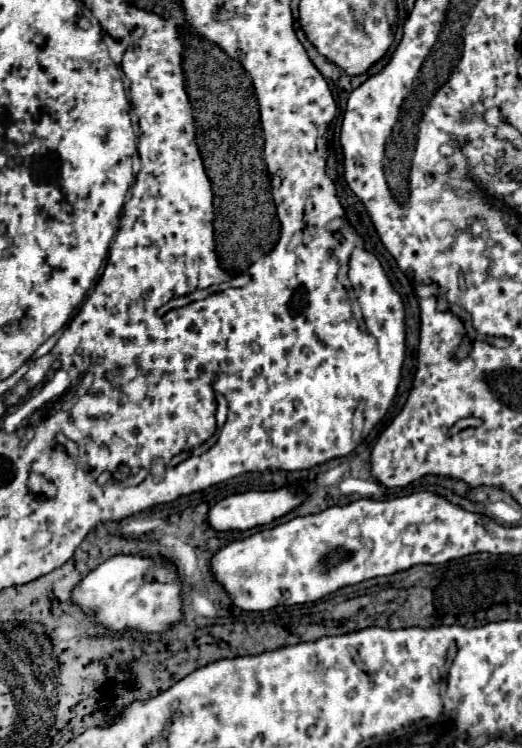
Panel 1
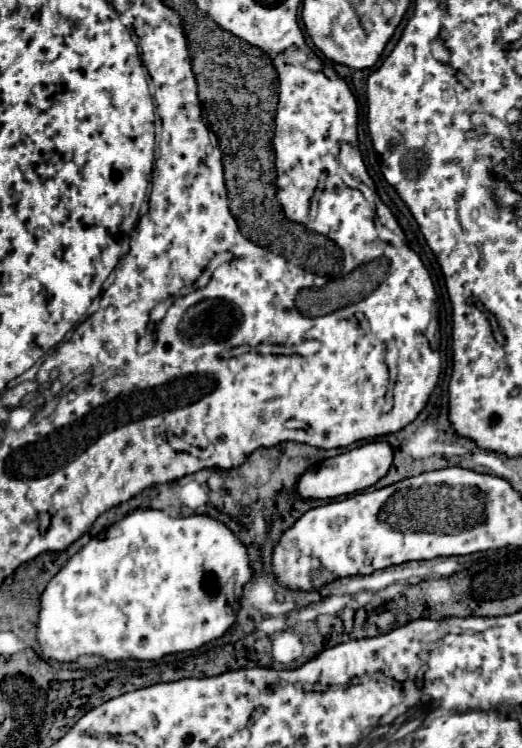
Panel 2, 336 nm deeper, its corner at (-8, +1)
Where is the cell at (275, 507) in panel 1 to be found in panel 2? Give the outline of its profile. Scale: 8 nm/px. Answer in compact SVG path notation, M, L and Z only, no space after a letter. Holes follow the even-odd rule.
M366 443L342 455L330 457L320 467L308 469L296 483L298 499L336 499L342 495L352 495L356 491L364 491L374 485L392 465L392 447L388 443Z

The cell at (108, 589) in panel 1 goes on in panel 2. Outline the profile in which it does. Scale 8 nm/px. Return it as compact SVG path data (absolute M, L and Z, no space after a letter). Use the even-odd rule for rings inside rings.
M136 509L134 513L126 515L122 521L114 523L112 527L106 529L106 537L94 537L80 553L76 553L48 583L40 597L40 617L38 617L38 641L42 645L42 653L48 659L56 661L76 661L80 655L98 655L108 661L118 661L118 659L142 659L142 661L156 661L164 655L170 653L180 653L180 651L192 651L202 647L204 643L222 637L236 621L236 611L238 611L238 599L242 595L244 583L250 581L252 569L248 561L246 547L234 537L234 533L224 527L222 523L214 521L212 517L206 515L192 515L192 517L172 517L168 511L158 511L158 509Z

